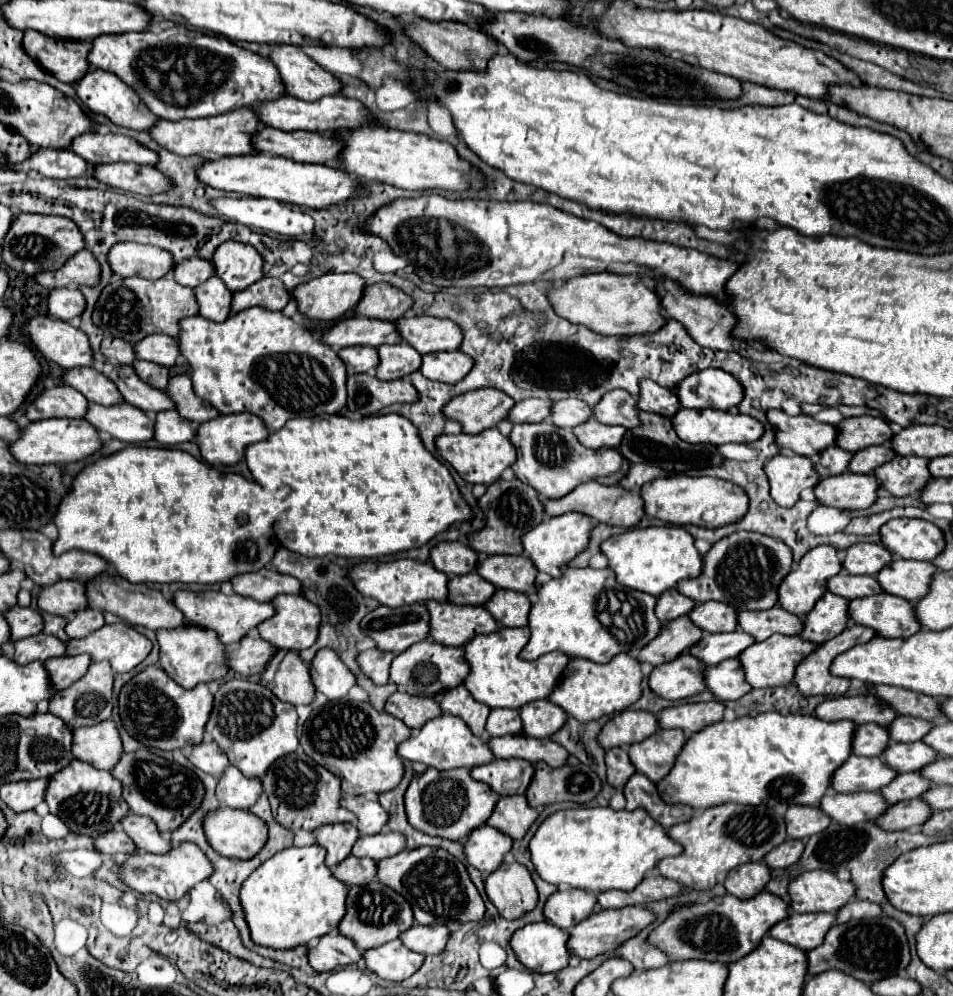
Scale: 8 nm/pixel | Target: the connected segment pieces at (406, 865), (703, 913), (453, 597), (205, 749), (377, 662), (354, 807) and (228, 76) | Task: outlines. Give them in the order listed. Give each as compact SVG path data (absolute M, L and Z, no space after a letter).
M440 848L404 850L392 858L378 862L378 880L408 898L414 918L422 926L448 924L448 922L480 922L486 914L486 904L468 876L466 866L450 852Z
M760 892L750 900L738 900L736 896L716 896L706 904L694 904L674 910L650 936L650 942L670 954L674 960L712 960L730 964L754 948L768 934L768 930L788 918L790 904L770 892Z
M476 572L454 576L448 586L450 586L450 602L460 606L482 606L496 592L496 586L492 586Z
M204 740L198 746L192 746L188 750L188 760L196 768L200 768L216 778L220 778L224 774L224 770L230 766L224 750L220 750L220 746L216 746L216 742L210 742L210 740Z
M378 648L364 650L358 656L358 664L362 672L374 682L374 684L388 684L390 682L390 664L396 654L382 652Z
M352 796L352 798L344 798L344 808L354 812L358 822L358 830L366 836L366 834L380 834L384 830L384 826L388 824L388 812L380 806L378 800L370 800L366 796Z
M172 26L162 32L146 30L146 32L100 36L92 42L88 64L116 74L140 96L140 100L150 108L152 114L164 120L206 118L206 116L224 114L242 106L252 106L256 104L256 100L276 100L284 96L284 92L280 90L280 74L276 74L276 66L272 66L268 58L254 54L250 50L244 50L232 44L224 36L210 36L184 26Z

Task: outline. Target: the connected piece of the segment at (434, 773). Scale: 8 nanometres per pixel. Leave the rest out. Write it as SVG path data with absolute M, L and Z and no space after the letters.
M430 768L410 782L404 796L408 822L412 822L412 826L424 830L426 834L448 840L466 840L472 830L484 826L492 816L498 800L500 794L496 794L488 784L474 780L468 768L444 772Z

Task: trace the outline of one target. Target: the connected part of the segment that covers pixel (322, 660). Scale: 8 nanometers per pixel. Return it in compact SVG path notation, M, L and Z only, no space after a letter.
M320 650L310 662L312 680L318 692L326 694L330 700L340 700L356 686L356 676L332 654L332 650Z

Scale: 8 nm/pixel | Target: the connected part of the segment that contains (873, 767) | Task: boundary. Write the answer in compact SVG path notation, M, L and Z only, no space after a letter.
M850 756L834 774L832 788L836 792L860 792L860 790L880 790L888 786L898 772L886 766L884 760Z

